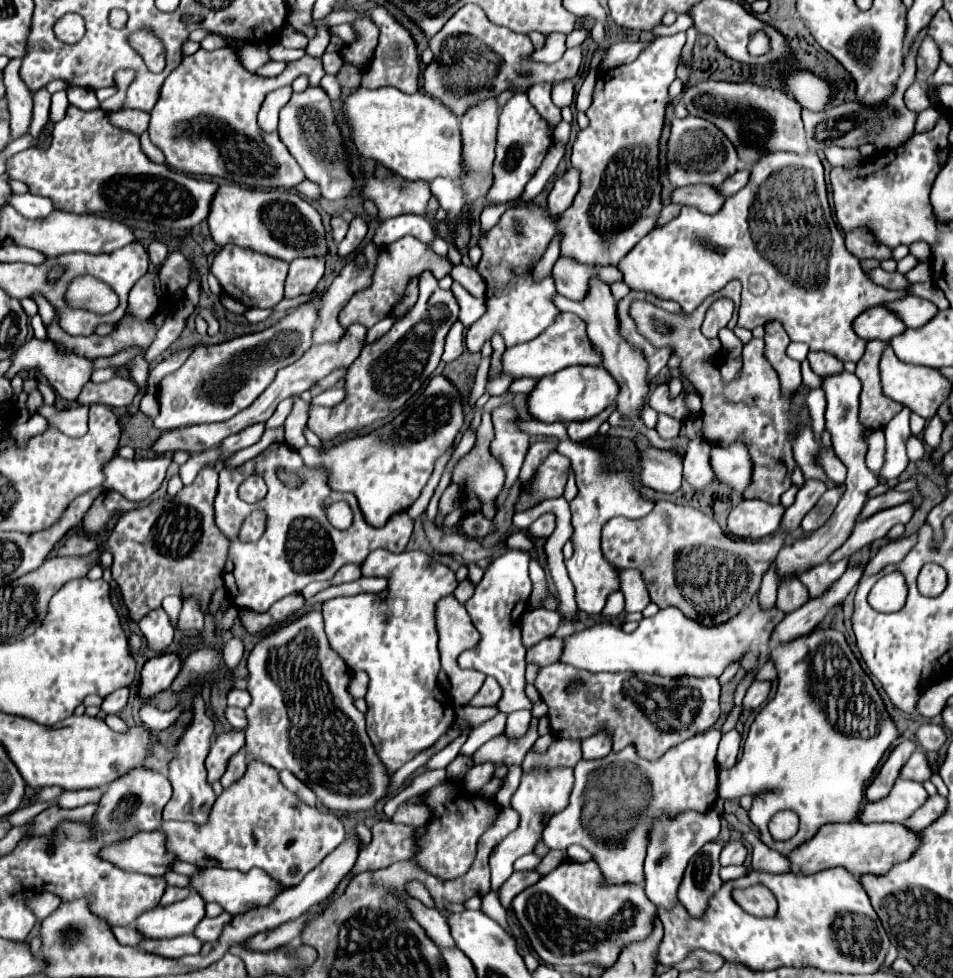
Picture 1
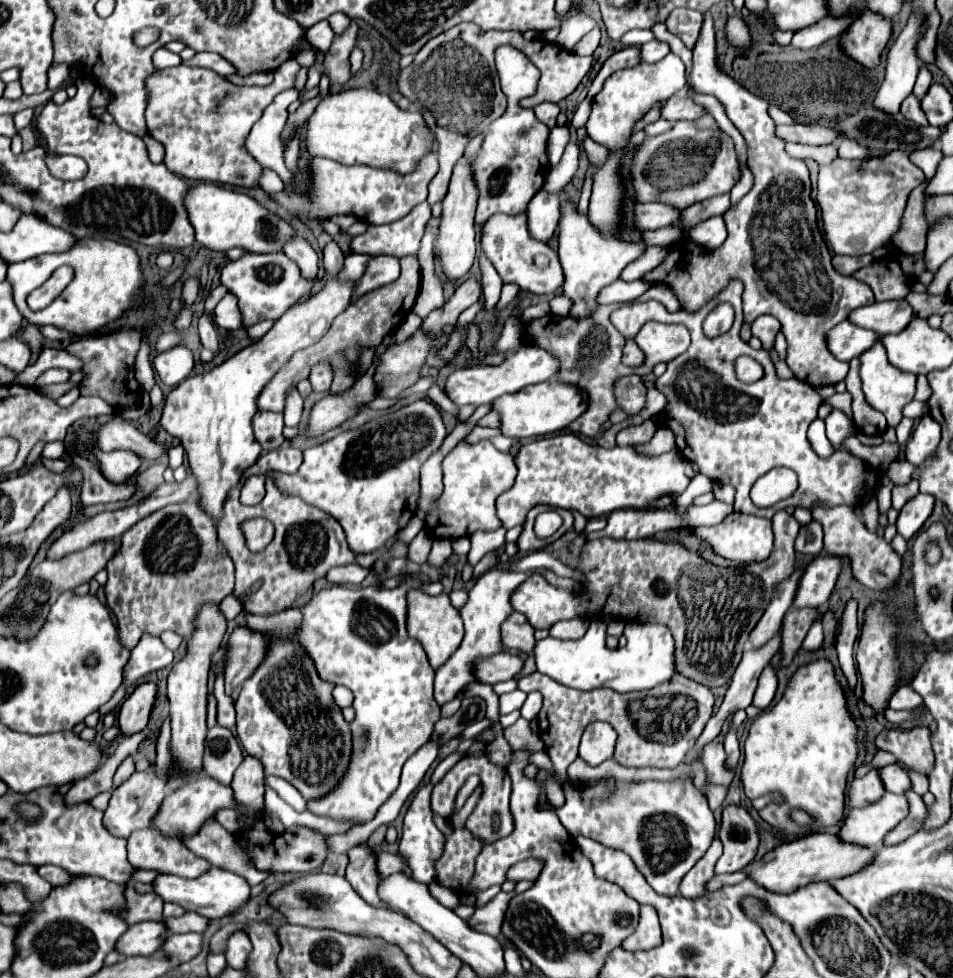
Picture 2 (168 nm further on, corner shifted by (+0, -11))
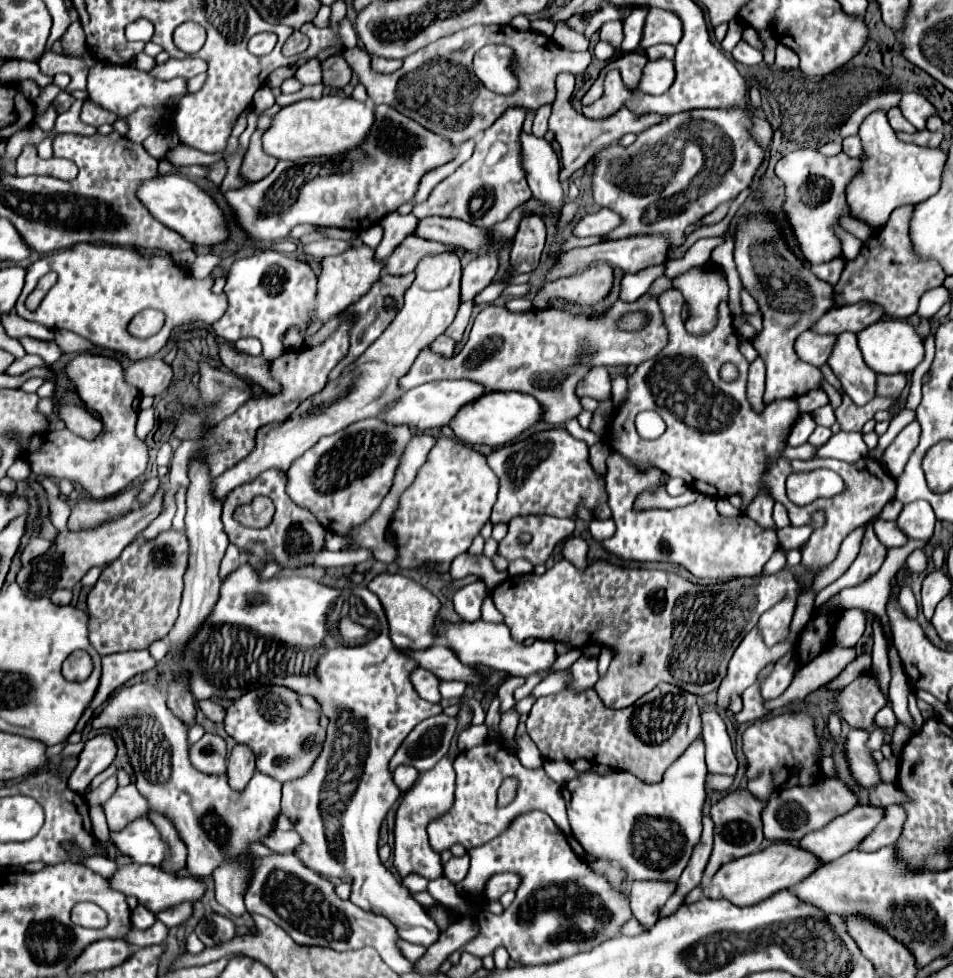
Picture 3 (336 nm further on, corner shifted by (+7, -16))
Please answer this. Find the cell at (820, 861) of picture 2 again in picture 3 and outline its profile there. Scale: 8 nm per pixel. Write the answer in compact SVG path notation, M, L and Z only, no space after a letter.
M773 842L765 850L759 850L755 854L743 856L741 860L733 860L721 866L713 876L713 880L703 884L703 896L711 900L729 900L739 908L753 906L761 900L767 900L771 894L779 890L787 890L793 884L801 882L819 866L821 862L813 854L805 852L803 848L789 842Z

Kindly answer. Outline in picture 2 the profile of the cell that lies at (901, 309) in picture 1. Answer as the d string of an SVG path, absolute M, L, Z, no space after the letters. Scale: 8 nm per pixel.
M904 299L872 303L852 311L852 315L848 317L848 321L852 321L854 325L880 331L882 335L904 331L904 327L908 327L912 319L914 319L914 309Z

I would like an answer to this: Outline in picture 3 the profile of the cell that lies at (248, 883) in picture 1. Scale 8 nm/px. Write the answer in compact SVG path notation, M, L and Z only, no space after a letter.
M127 864L127 866L117 866L117 870L113 872L113 876L107 878L109 884L113 884L113 888L117 888L117 892L125 894L125 896L135 896L139 900L139 904L143 904L145 908L149 908L153 914L175 906L183 900L195 902L203 896L205 892L205 884L201 880L195 878L179 878L173 874L163 872L161 868L153 868L153 866L139 866L139 864Z

